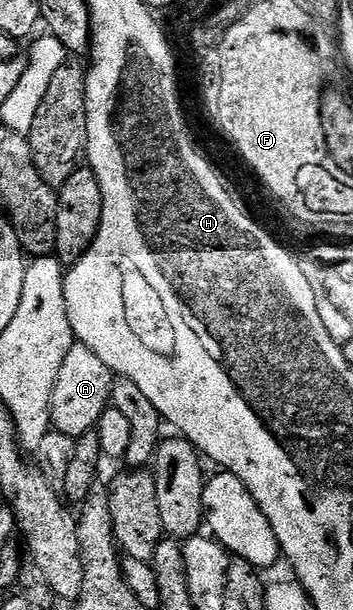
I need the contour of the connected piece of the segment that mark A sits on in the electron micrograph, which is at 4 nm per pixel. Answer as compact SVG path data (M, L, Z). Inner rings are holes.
M75 345L64 357L64 365L60 365L60 377L56 381L56 389L50 402L50 422L53 430L62 434L77 437L95 430L100 417L111 406L110 391L114 387L115 376L100 361L100 357L88 347Z

